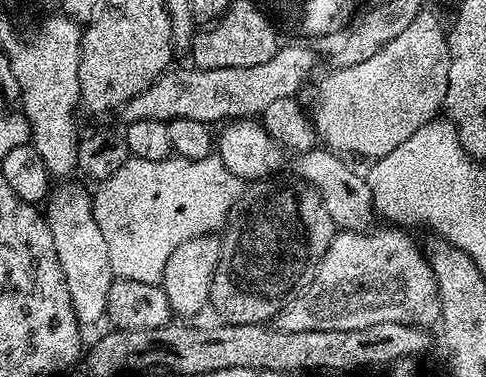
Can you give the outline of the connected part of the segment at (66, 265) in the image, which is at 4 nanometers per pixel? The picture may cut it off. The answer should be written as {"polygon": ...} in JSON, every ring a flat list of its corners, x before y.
{"polygon":[[59,182,52,187,45,204,45,215,53,234,53,246,57,246,57,262,61,262,61,274,65,274,69,302,73,302,73,314,80,325,87,326,106,317,109,286,116,277,109,266,109,246,105,243,101,226,97,226,91,209,92,193,67,183,71,182]]}

